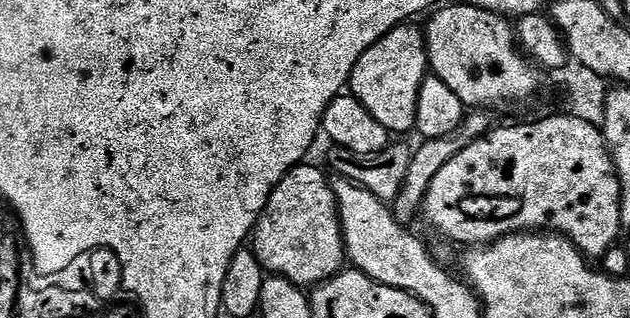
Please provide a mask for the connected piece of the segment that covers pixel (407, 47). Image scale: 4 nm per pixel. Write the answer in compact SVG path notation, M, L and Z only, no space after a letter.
M403 23L388 31L356 63L350 76L349 92L391 135L411 132L416 123L416 103L420 87L428 76L430 56L426 53L426 34L414 23Z

